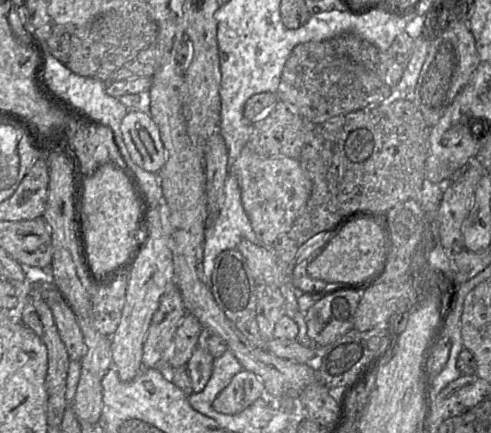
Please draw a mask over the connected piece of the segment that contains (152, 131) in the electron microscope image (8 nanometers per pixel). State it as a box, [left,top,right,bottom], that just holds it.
[120,110,166,174]

